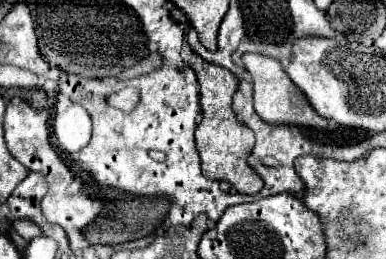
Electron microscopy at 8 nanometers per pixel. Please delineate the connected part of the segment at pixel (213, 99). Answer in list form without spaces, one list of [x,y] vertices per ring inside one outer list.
[[[186,41],[182,45],[182,61],[194,69],[200,85],[202,121],[196,127],[196,149],[202,161],[204,177],[214,181],[228,181],[238,193],[256,195],[264,187],[264,181],[246,163],[246,157],[254,147],[254,133],[248,127],[244,127],[244,123],[238,121],[238,117],[232,111],[232,95],[238,89],[236,75],[224,67],[204,61],[190,49]]]

